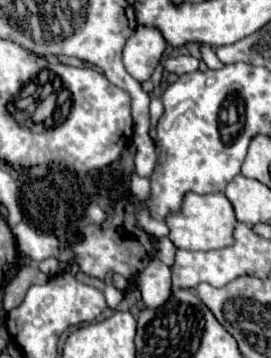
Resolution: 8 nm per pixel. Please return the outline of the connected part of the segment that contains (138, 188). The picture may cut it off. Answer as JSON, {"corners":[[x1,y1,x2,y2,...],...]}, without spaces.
{"corners":[[134,173,134,175,132,175,130,191,132,191,136,203,144,203,144,201,148,199,148,195,150,195,150,181,148,181,148,179,142,179,142,177,138,177,138,175]]}

